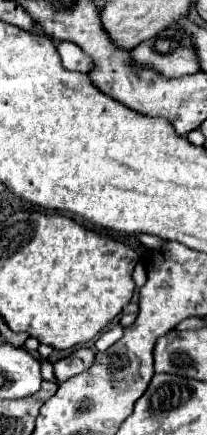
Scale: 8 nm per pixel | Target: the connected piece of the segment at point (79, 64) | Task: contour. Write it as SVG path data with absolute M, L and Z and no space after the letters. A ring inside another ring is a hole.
M62 41L58 45L58 53L62 57L62 65L68 69L68 71L78 71L78 73L84 73L88 75L92 69L94 69L94 61L76 45L76 43L66 43Z

